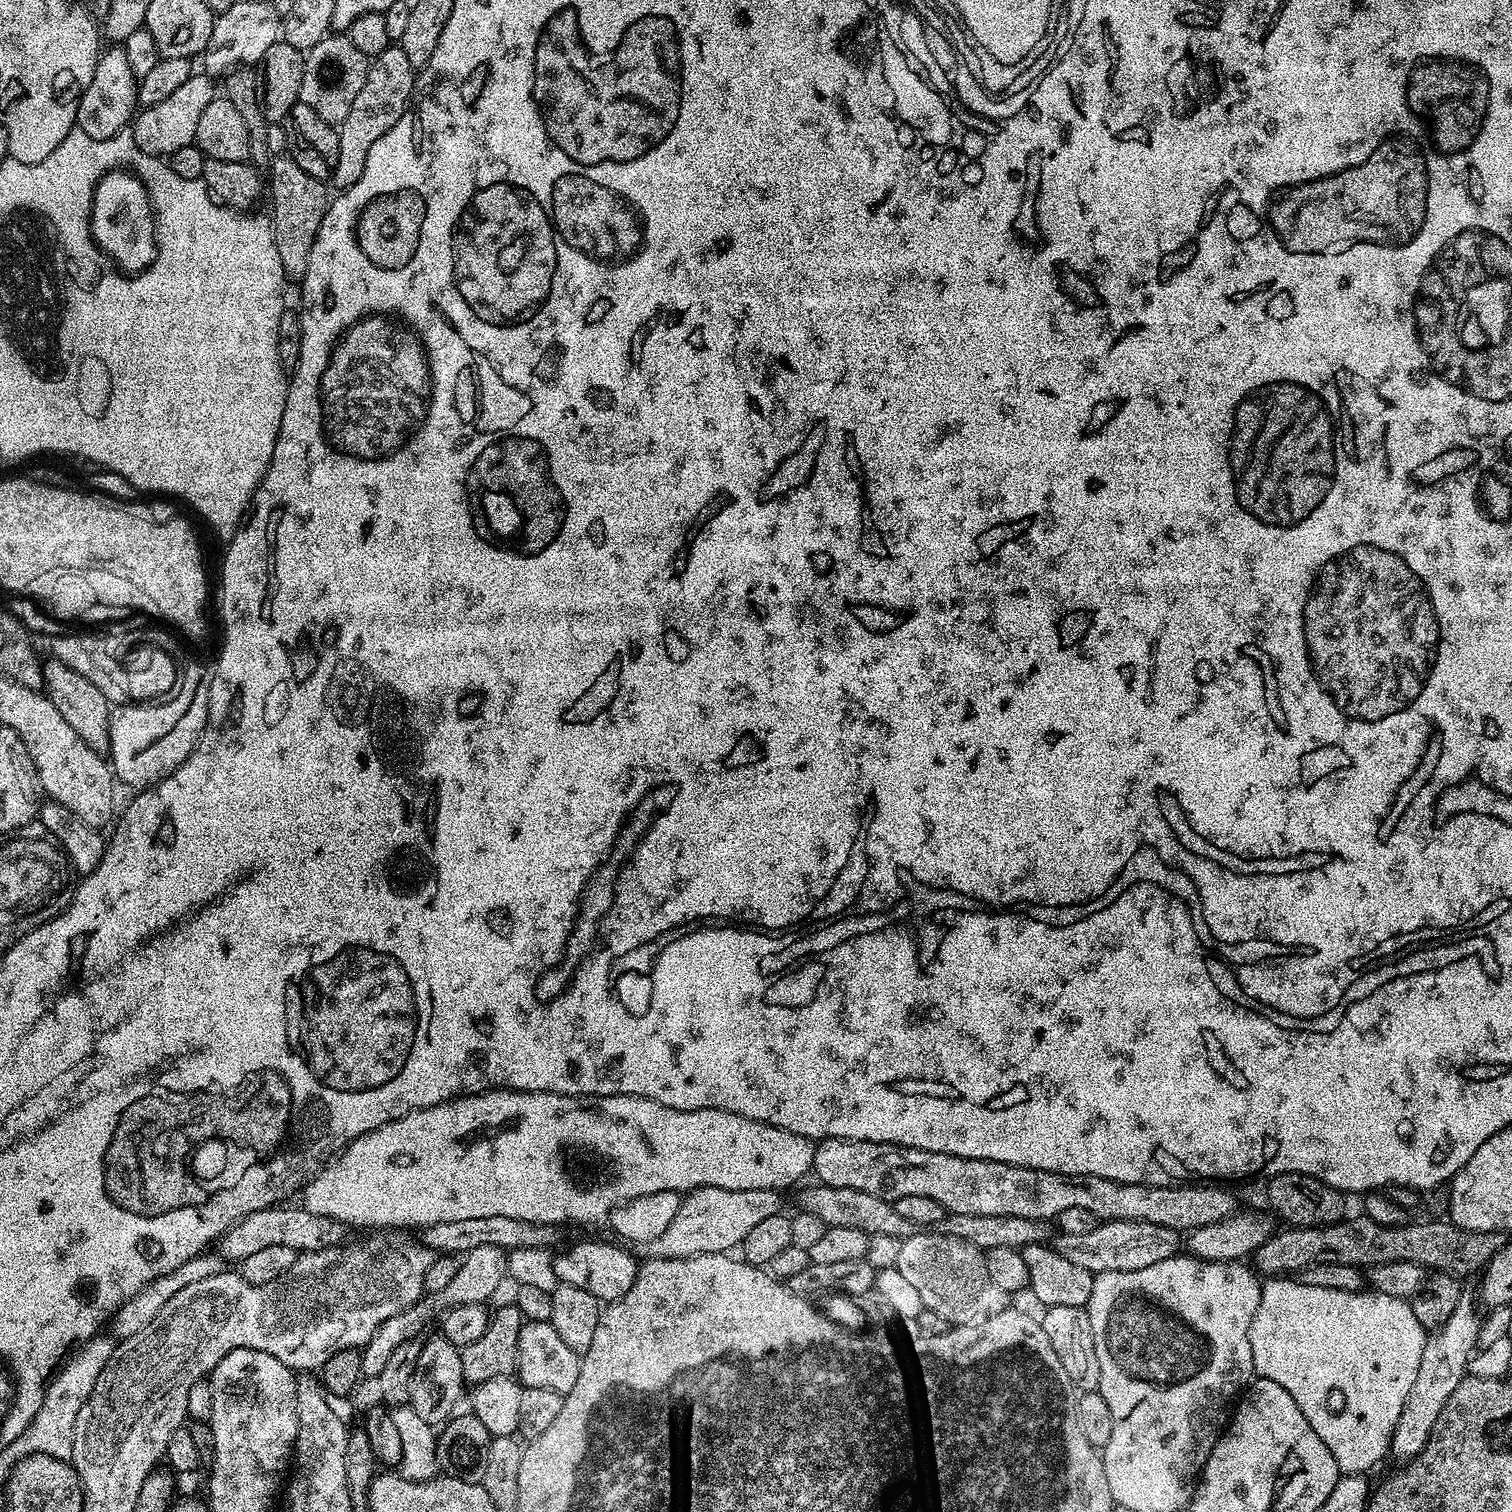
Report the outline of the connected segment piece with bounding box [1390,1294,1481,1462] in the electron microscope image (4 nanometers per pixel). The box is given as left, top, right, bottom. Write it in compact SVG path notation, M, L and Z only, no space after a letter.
M1468 1294L1461 1295L1450 1318L1429 1335L1422 1350L1422 1362L1418 1366L1418 1374L1414 1377L1414 1386L1410 1386L1406 1406L1402 1406L1402 1414L1398 1414L1398 1426L1394 1426L1390 1445L1391 1458L1400 1460L1399 1462L1407 1462L1420 1454L1434 1430L1434 1422L1438 1422L1438 1414L1442 1414L1442 1406L1446 1404L1446 1398L1450 1398L1450 1394L1458 1390L1458 1382L1464 1380L1468 1361L1477 1351L1476 1339L1480 1333L1481 1317L1476 1316L1477 1305L1474 1300L1473 1304Z

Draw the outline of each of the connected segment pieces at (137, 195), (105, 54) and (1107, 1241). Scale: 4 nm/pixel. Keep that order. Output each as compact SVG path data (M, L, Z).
M128 170L104 175L95 188L91 210L91 232L95 242L126 274L143 272L156 259L156 220L148 191Z
M112 46L112 49L101 51L100 61L94 70L90 86L82 94L76 111L76 128L90 134L90 138L105 140L114 134L125 131L138 108L138 78L130 70L123 47Z
M1110 1220L1097 1223L1088 1234L1064 1236L1062 1253L1074 1264L1092 1272L1121 1272L1122 1270L1143 1270L1145 1266L1154 1266L1166 1258L1177 1255L1182 1248L1181 1233L1171 1232L1168 1228L1156 1228L1153 1224L1140 1224L1136 1220Z

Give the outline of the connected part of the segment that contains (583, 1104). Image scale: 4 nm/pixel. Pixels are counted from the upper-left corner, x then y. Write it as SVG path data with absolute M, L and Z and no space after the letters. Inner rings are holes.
M494 1088L490 1092L479 1092L477 1096L458 1096L438 1106L418 1108L408 1112L394 1122L386 1122L373 1132L367 1132L345 1144L337 1160L329 1159L303 1185L303 1207L310 1214L325 1216L352 1224L364 1230L400 1230L403 1224L417 1224L423 1230L438 1222L454 1222L462 1218L482 1218L483 1216L505 1216L515 1220L525 1220L527 1224L600 1224L609 1219L622 1204L635 1200L638 1196L653 1196L659 1192L691 1192L693 1188L721 1188L722 1190L785 1190L811 1173L816 1144L802 1134L790 1134L778 1126L763 1124L761 1120L751 1120L730 1110L703 1108L702 1110L674 1110L641 1096L563 1096L553 1092L514 1092L510 1088Z

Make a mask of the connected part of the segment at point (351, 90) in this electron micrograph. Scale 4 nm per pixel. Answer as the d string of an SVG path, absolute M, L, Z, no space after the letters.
M347 34L325 36L314 47L309 48L304 57L299 103L310 106L310 110L322 117L322 122L340 125L346 114L350 114L350 105L354 98L358 98L366 83L369 63L369 57L354 47L354 42L350 42Z

